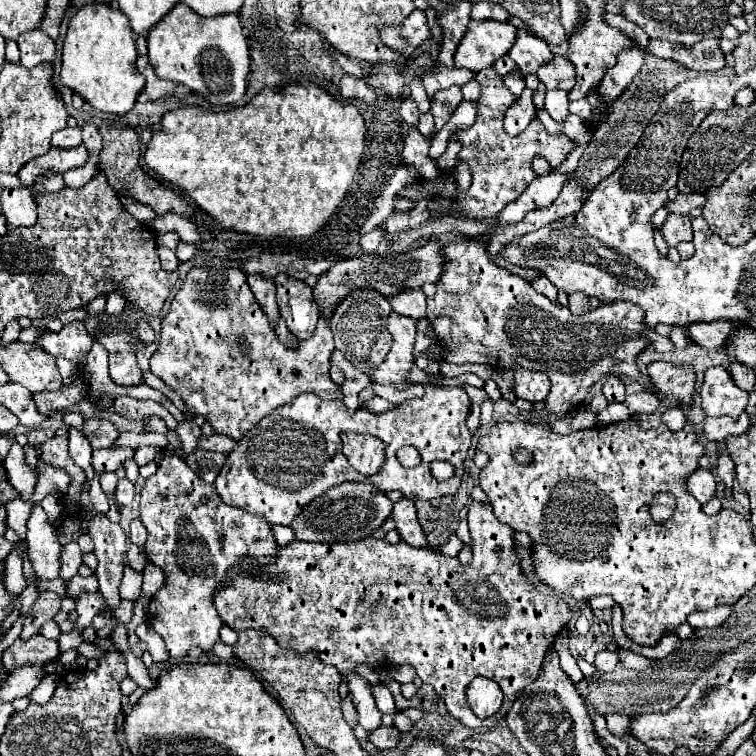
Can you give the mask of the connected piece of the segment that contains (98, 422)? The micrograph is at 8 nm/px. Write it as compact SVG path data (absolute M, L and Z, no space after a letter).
M104 418L86 420L82 432L90 440L92 448L110 448L116 444L118 434L120 434L116 424L112 424L110 420L104 420Z

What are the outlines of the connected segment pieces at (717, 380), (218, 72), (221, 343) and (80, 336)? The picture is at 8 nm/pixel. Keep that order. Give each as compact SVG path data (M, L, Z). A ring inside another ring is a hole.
M714 366L704 372L700 398L702 410L714 418L726 414L736 420L748 404L748 392L738 388L728 368L722 366Z
M178 2L148 34L148 60L158 78L184 84L212 104L238 104L246 92L250 52L236 12L206 18Z
M200 266L188 272L182 288L176 292L170 304L170 312L162 320L160 342L158 350L150 358L150 370L160 380L164 380L178 396L182 396L188 412L206 416L214 432L240 440L266 414L282 404L290 404L302 392L314 392L322 400L340 400L342 392L328 374L332 352L334 338L330 330L330 320L318 320L314 336L302 340L294 350L286 348L278 340L270 318L254 298L242 270L210 270Z
M74 320L64 324L64 328L56 334L42 334L42 338L36 342L42 350L46 350L52 356L62 356L72 362L82 362L92 346L92 336L86 330L84 320Z

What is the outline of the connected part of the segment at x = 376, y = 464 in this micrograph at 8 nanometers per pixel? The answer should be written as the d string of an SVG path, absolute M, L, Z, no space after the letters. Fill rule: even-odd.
M342 434L348 462L364 476L376 474L384 466L384 442L369 434Z

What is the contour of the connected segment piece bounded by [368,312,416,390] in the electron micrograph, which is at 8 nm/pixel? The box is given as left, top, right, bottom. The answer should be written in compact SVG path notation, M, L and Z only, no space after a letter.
M392 312L388 318L388 330L394 336L392 348L386 360L374 368L368 376L376 384L394 386L396 390L408 390L414 382L408 380L408 372L414 366L414 340L416 340L416 322L410 316Z

